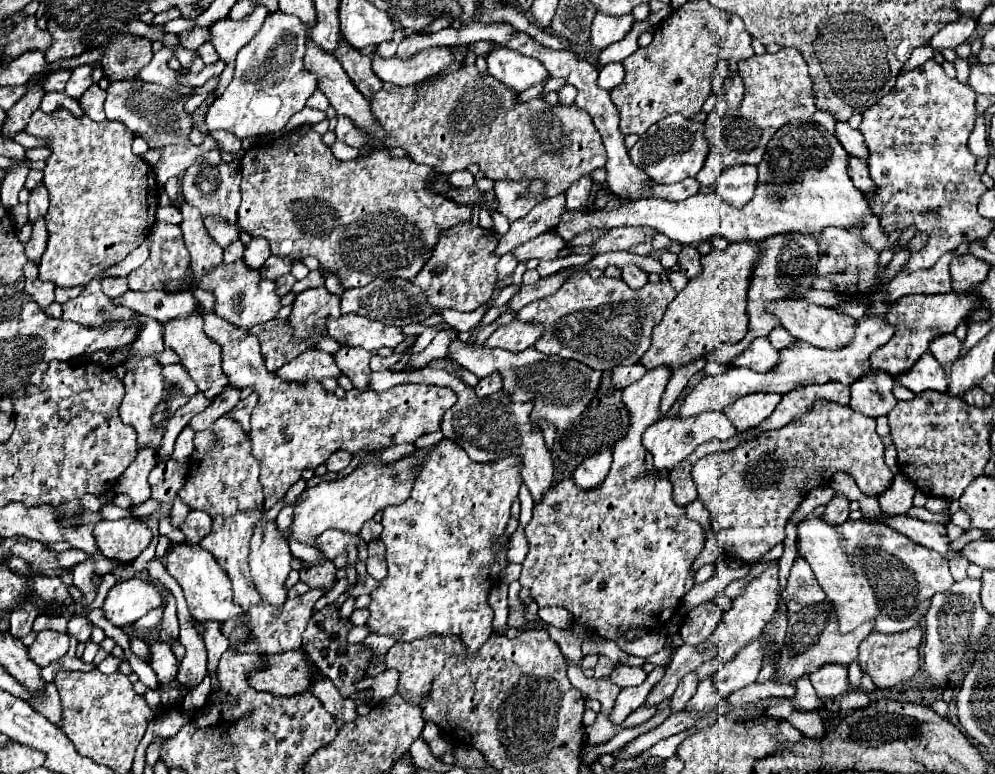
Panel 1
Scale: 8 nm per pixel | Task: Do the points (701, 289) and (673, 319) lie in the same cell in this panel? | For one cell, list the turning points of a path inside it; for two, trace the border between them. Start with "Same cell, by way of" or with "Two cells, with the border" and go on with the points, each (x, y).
Same cell, by way of (687, 304)

